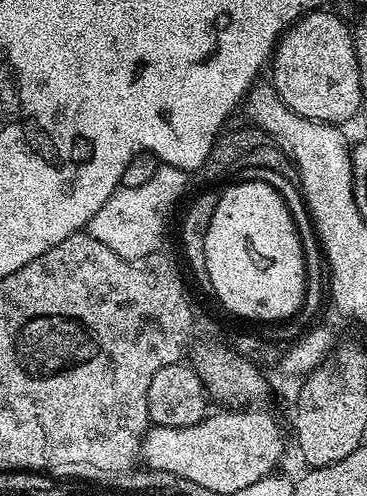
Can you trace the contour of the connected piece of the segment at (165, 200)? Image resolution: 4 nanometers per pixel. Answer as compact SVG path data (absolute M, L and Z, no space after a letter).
M167 166L157 167L154 178L145 182L142 186L117 188L111 196L94 214L94 218L87 226L87 233L102 246L110 246L114 254L118 254L127 260L137 260L143 256L151 256L161 251L160 243L164 240L164 227L168 224L168 215L176 204L176 199L184 192L190 180L189 173L183 172L180 168Z

